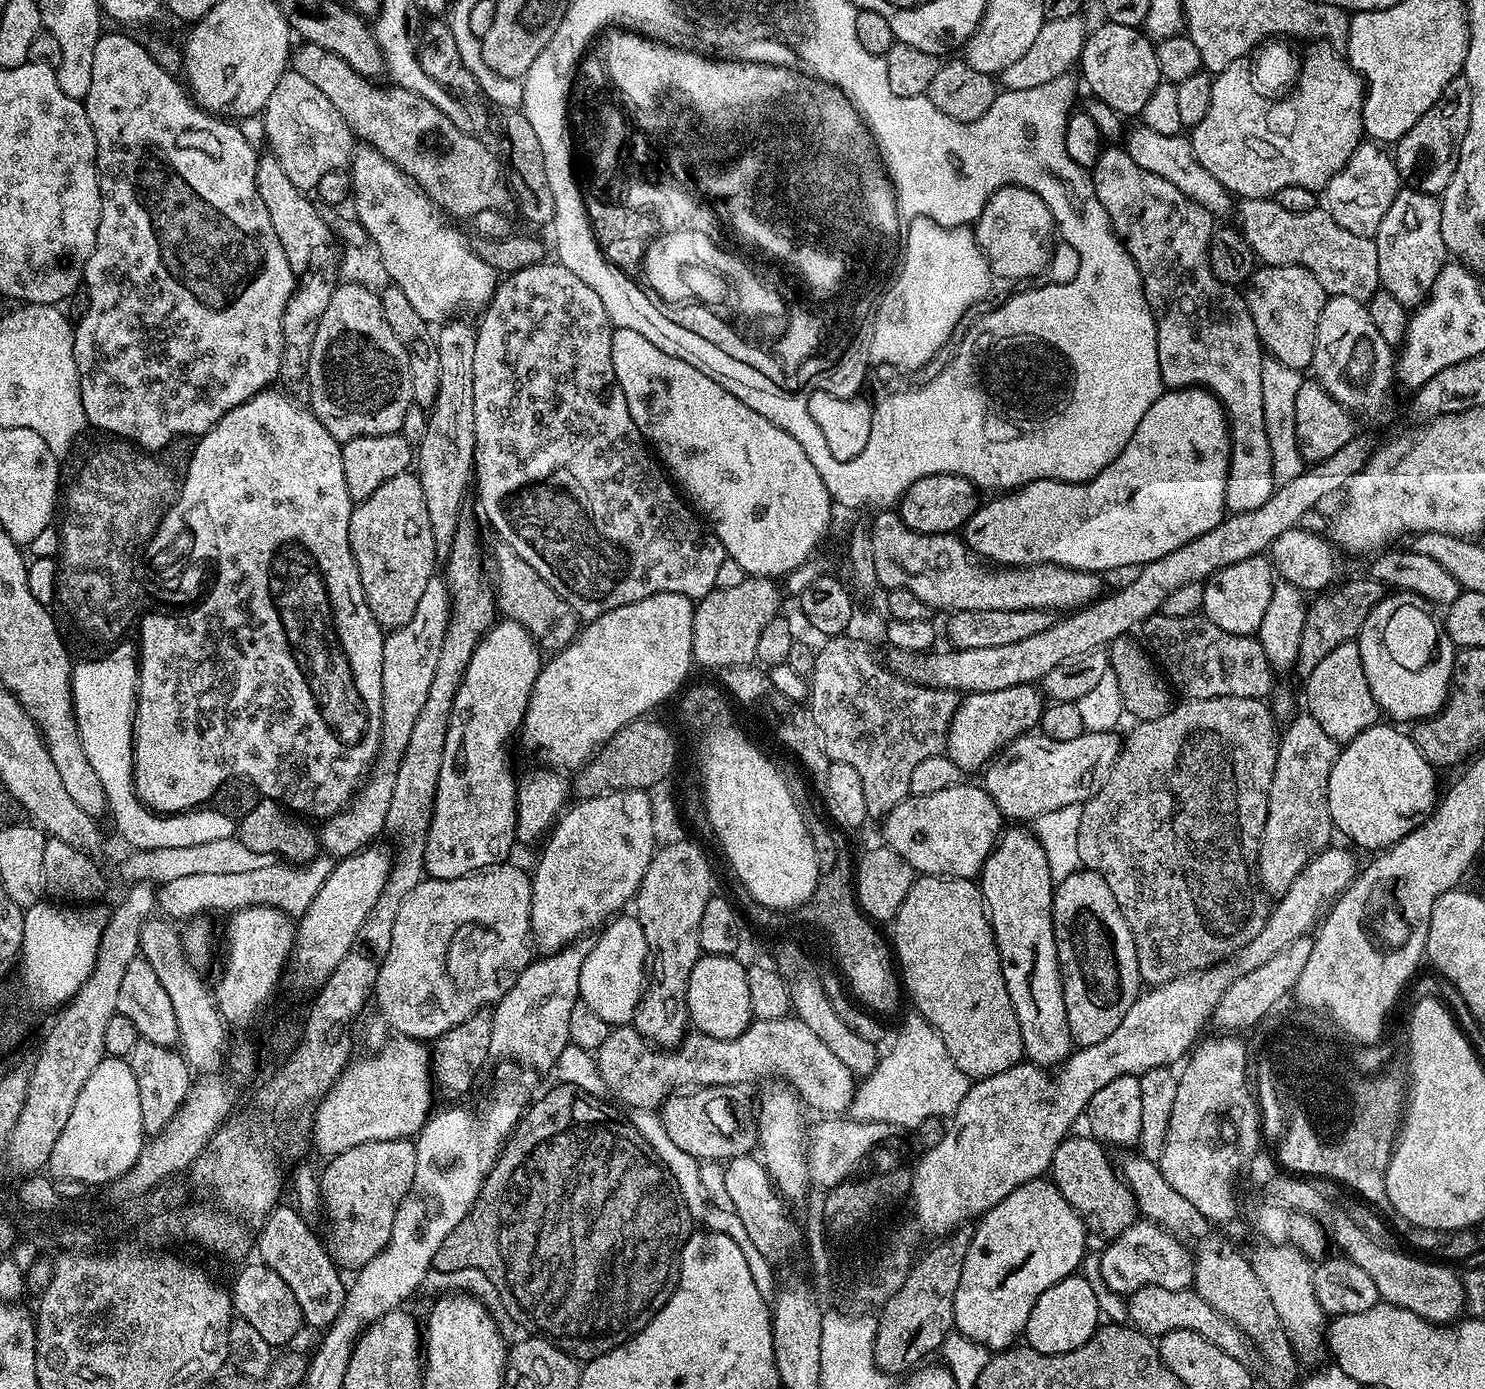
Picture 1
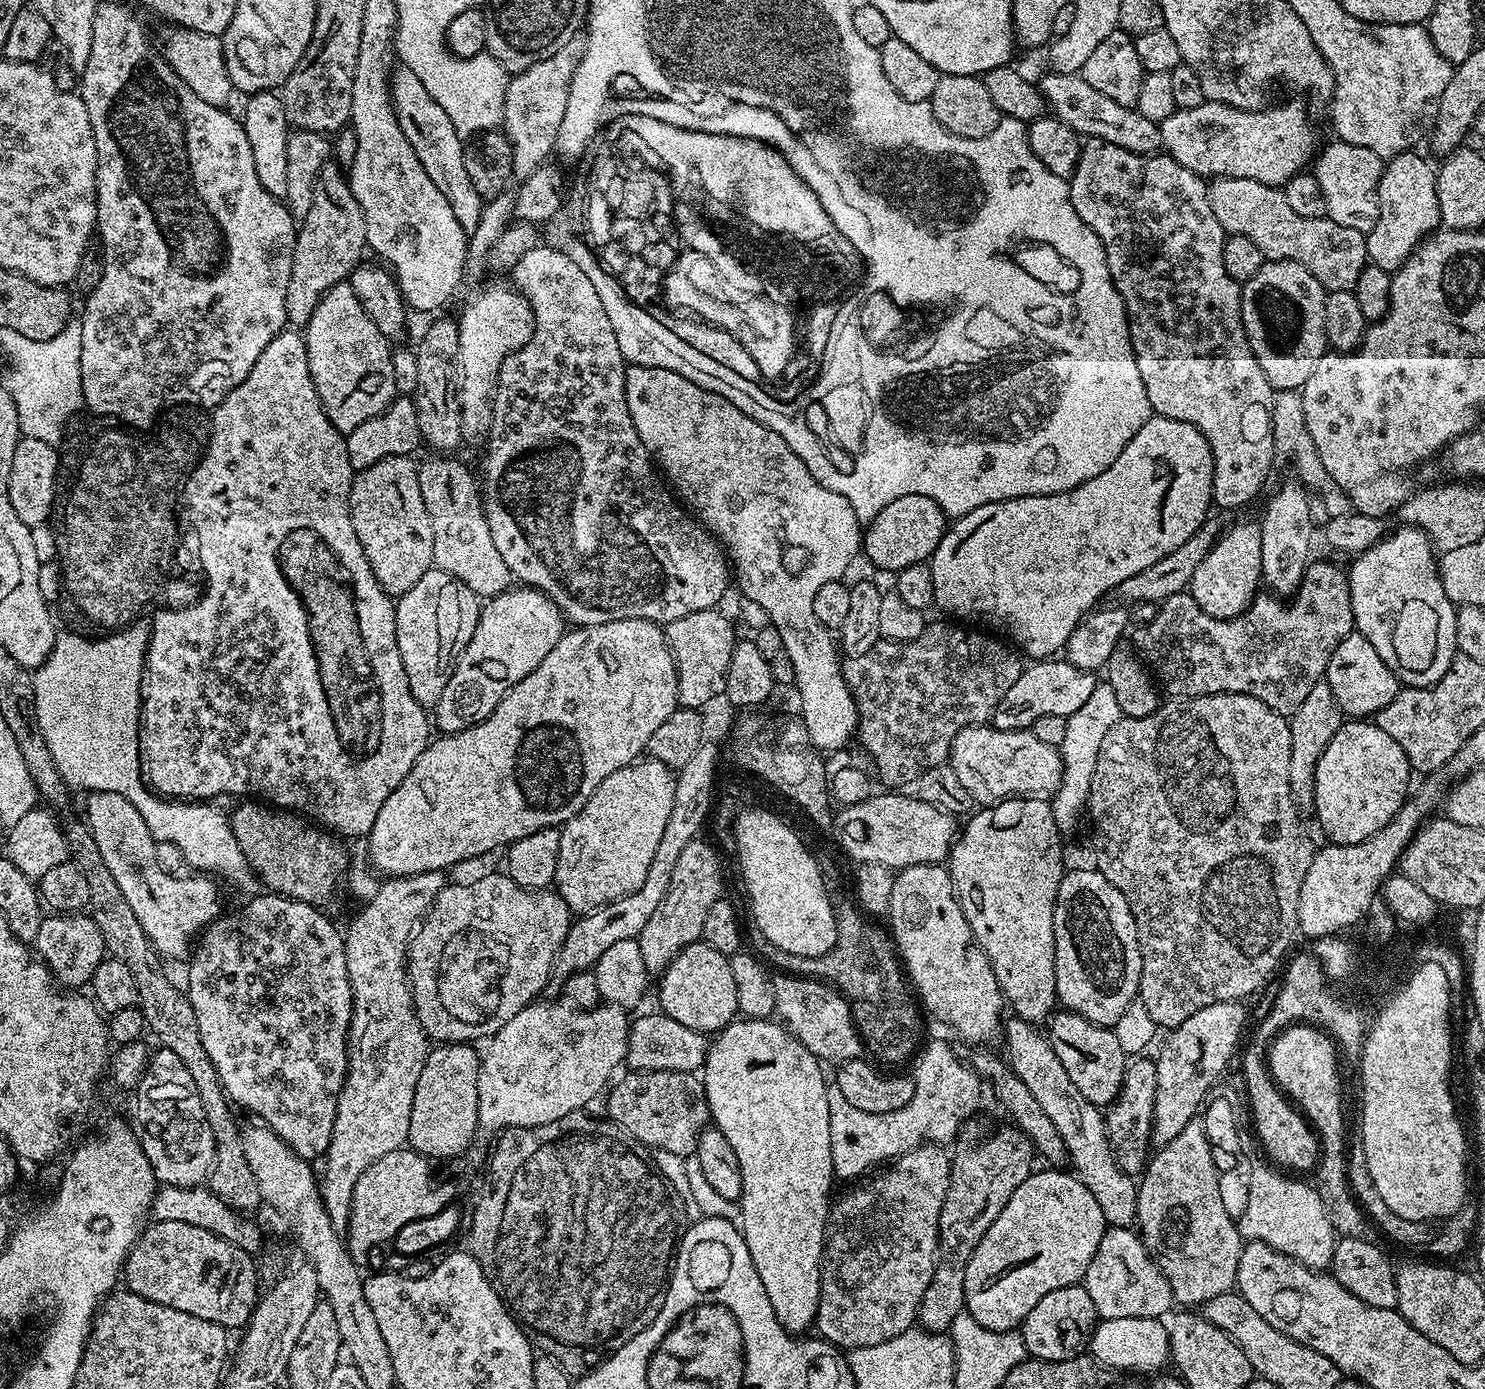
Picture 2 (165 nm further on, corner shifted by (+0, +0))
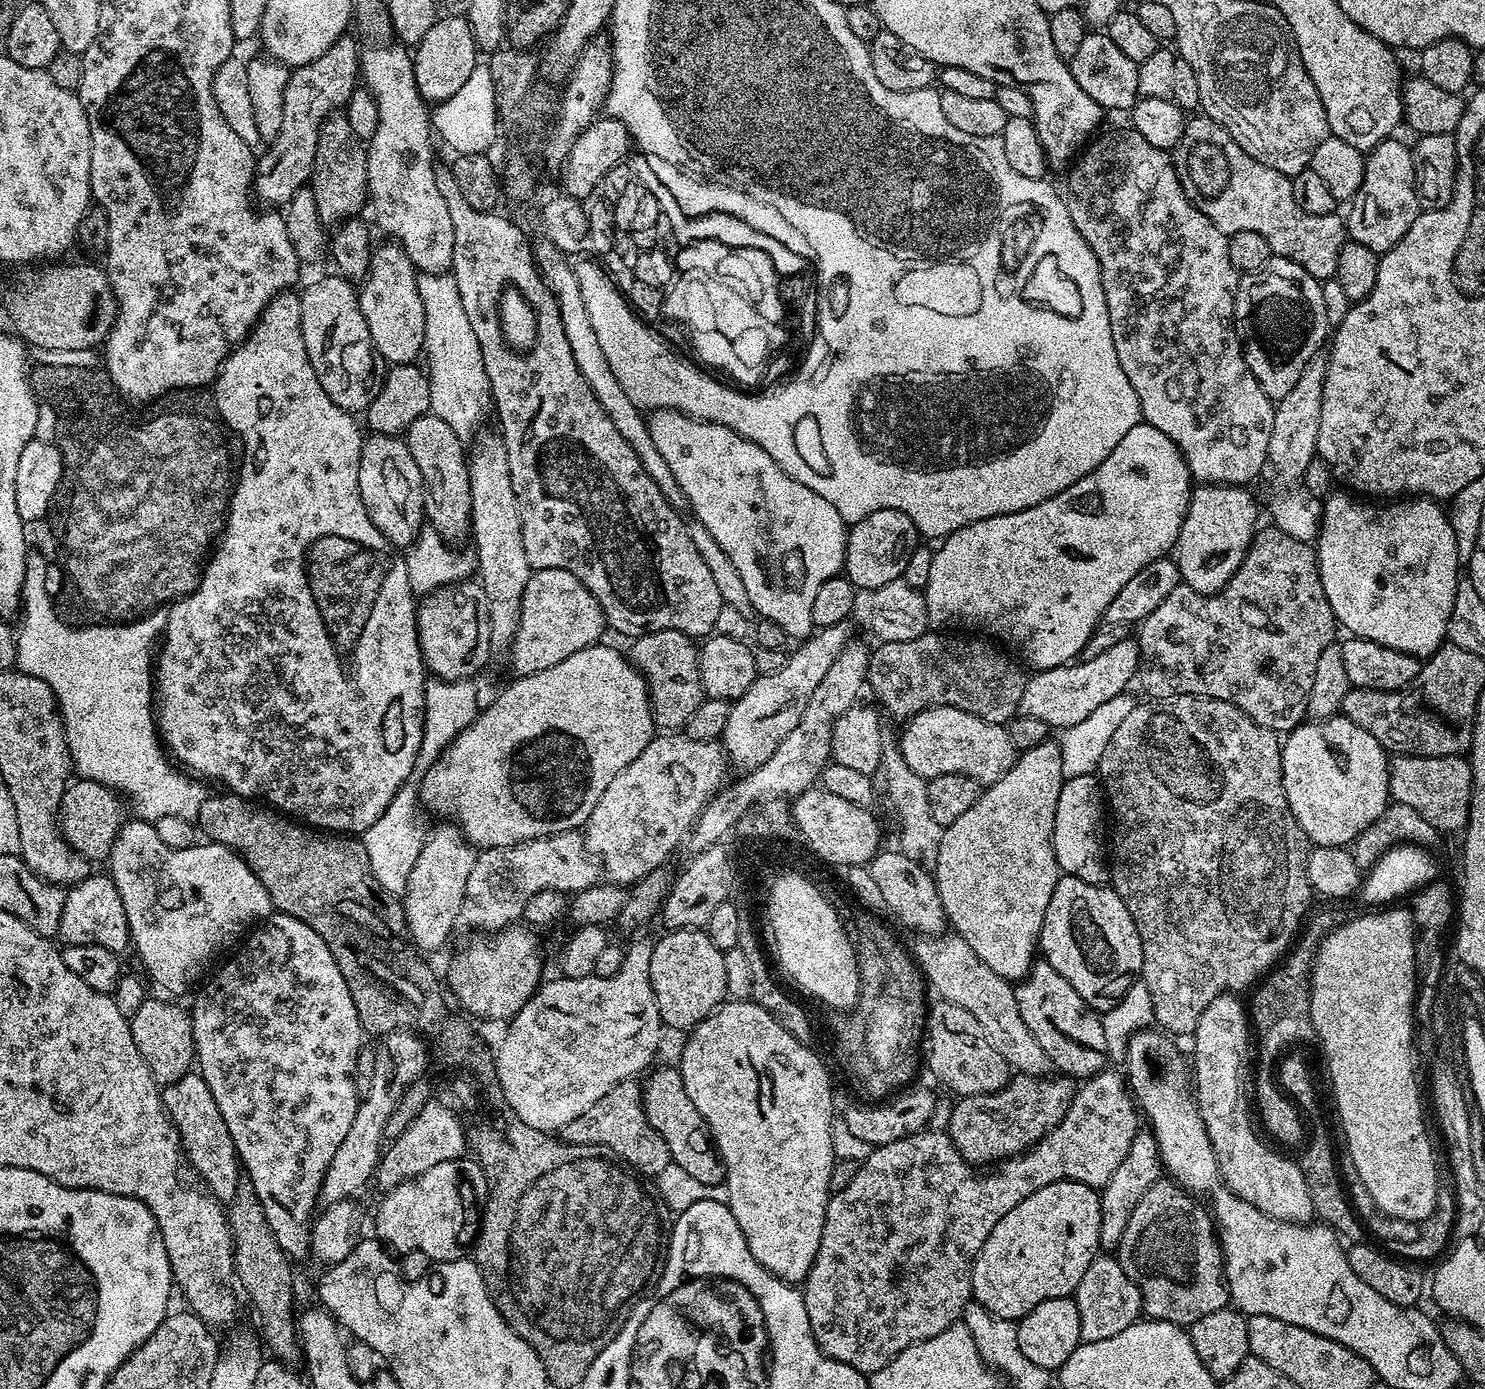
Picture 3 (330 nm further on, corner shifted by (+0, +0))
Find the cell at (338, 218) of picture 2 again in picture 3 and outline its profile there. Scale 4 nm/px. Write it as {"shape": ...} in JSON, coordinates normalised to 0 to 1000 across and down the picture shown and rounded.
{"shape":[[[230,82],[222,84],[215,92],[209,135],[219,163],[226,163],[235,157],[242,156],[242,149],[248,146],[248,107],[246,102],[242,101],[238,94],[236,94],[236,88],[233,88]]]}

